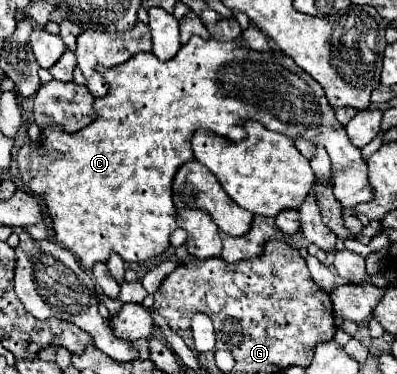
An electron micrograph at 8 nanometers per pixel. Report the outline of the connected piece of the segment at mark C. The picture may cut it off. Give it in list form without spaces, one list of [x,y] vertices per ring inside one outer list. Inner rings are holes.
[[[192,37],[170,61],[160,61],[154,53],[138,53],[118,67],[102,67],[98,73],[102,73],[110,85],[108,95],[94,103],[98,117],[78,133],[66,133],[64,129],[50,125],[50,129],[42,129],[38,141],[24,143],[16,155],[22,183],[28,191],[40,191],[36,197],[44,203],[48,217],[52,219],[56,241],[70,249],[84,269],[92,269],[98,261],[106,263],[112,253],[118,253],[126,263],[136,263],[156,257],[170,247],[170,235],[178,229],[176,207],[172,207],[170,201],[172,179],[176,169],[194,157],[190,139],[198,129],[206,129],[230,141],[240,141],[244,135],[244,121],[254,119],[286,137],[308,137],[310,141],[324,145],[332,159],[334,197],[342,207],[356,207],[373,197],[366,179],[368,171],[362,149],[350,143],[344,125],[336,121],[334,109],[322,87],[282,51],[258,53],[238,47],[234,41],[220,43]]]

